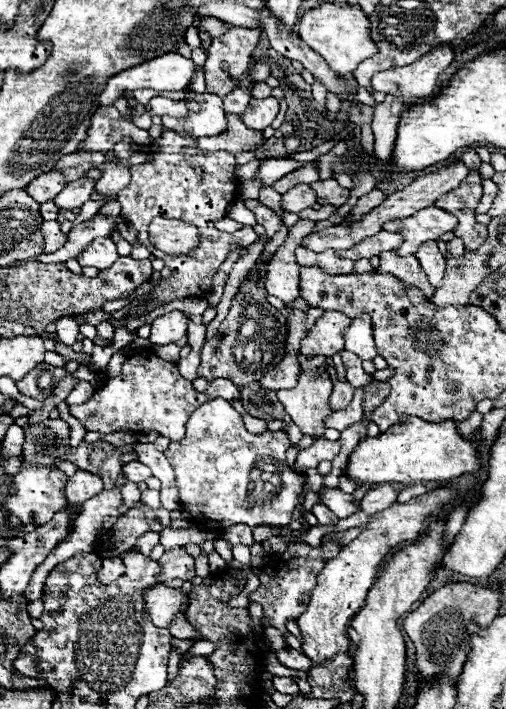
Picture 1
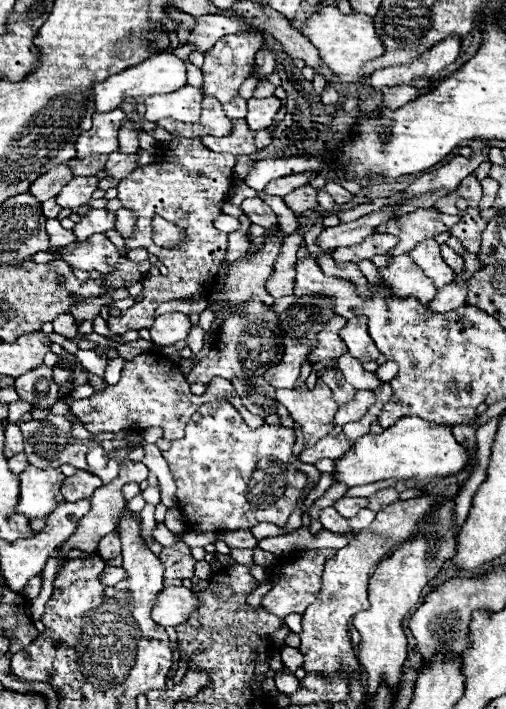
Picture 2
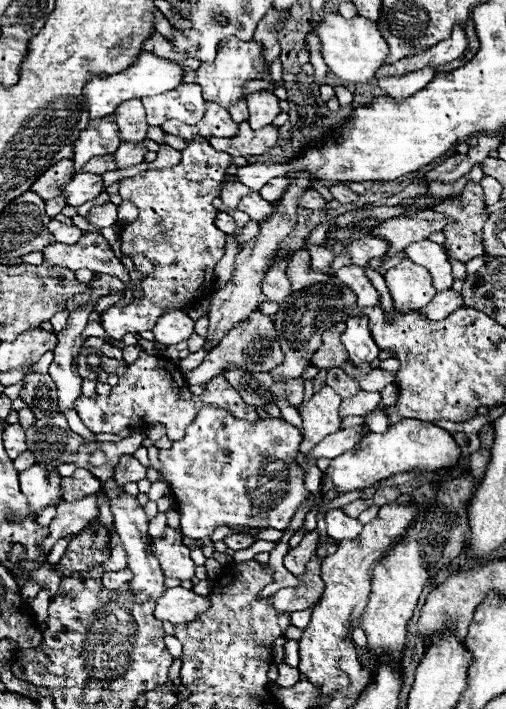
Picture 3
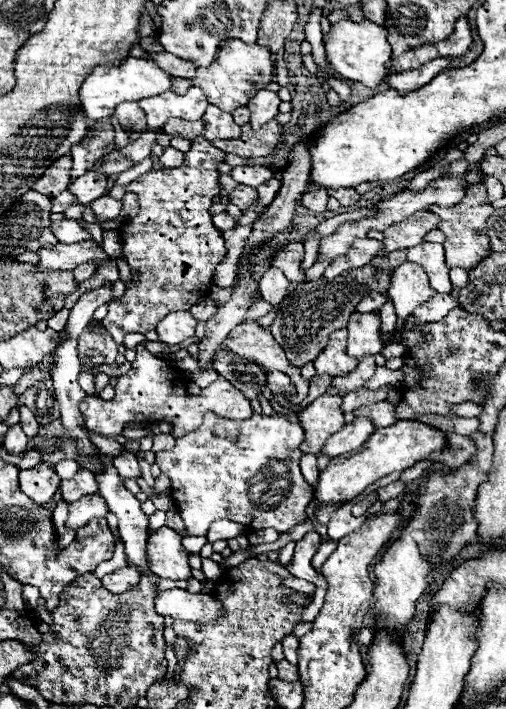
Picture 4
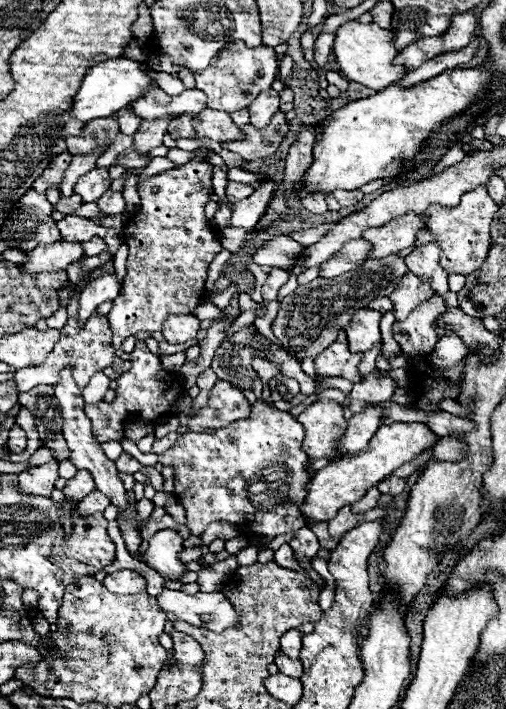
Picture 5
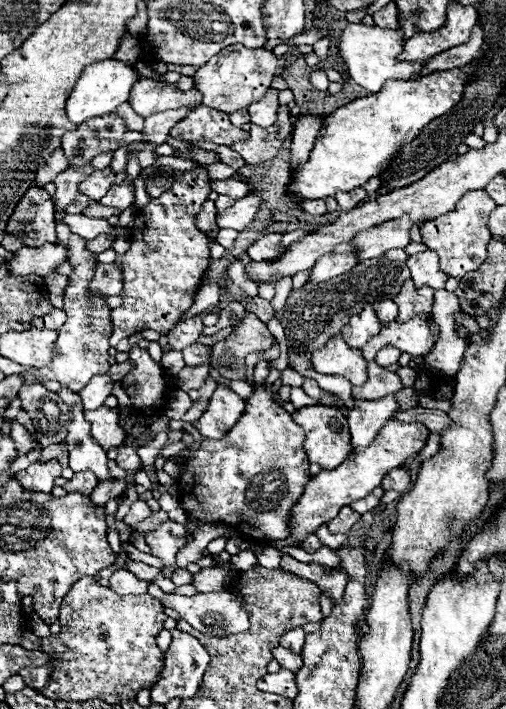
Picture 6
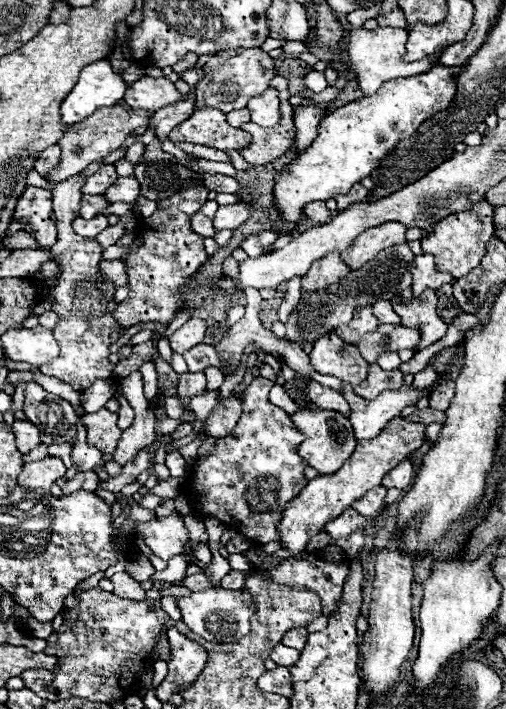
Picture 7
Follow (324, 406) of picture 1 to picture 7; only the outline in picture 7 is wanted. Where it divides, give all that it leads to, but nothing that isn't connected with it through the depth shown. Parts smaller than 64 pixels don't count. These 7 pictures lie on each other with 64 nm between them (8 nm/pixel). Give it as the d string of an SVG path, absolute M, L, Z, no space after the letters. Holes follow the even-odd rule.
M298 410L292 416L292 422L294 422L296 430L300 430L304 434L304 442L298 446L298 454L318 474L332 474L332 472L340 470L340 466L352 456L352 452L358 444L356 436L354 436L354 430L352 430L352 424L340 412L332 412L332 410L316 410L316 412Z

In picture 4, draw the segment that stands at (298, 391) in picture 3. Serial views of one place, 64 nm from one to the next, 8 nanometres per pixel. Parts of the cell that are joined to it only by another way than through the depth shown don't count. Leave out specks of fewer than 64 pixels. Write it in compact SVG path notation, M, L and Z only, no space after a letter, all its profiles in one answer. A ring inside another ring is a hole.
M273 370L268 373L269 388L273 394L281 396L296 396L297 390L289 377L280 371Z

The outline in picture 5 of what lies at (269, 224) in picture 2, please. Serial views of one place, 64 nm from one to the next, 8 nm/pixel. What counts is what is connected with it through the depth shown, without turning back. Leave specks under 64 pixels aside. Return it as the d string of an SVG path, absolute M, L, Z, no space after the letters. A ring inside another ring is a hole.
M228 180L228 184L226 184L226 196L228 196L230 202L244 200L244 198L248 198L252 192L254 192L254 188L248 186L248 184L240 184L240 182L236 184L236 182L232 182L232 180Z

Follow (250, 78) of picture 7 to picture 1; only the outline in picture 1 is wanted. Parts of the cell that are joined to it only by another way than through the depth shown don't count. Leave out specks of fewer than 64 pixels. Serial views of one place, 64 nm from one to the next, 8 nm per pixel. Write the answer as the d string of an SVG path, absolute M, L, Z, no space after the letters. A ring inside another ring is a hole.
M234 26L226 34L222 34L222 36L212 40L210 48L206 50L206 54L208 54L206 64L202 66L204 76L206 76L206 92L208 94L218 94L220 98L224 98L232 90L238 88L240 80L244 80L248 76L248 72L252 70L250 68L250 60L252 60L254 48L260 42L260 34L262 34L260 28L240 28L240 26Z

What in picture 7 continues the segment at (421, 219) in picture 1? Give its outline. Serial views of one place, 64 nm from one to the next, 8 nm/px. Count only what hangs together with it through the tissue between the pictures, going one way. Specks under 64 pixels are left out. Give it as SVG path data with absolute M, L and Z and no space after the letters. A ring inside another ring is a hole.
M386 222L384 226L368 228L364 234L356 238L348 252L340 254L340 258L348 264L350 270L358 270L366 262L370 262L380 250L386 250L388 246L394 246L398 242L406 242L404 232L406 228L398 222Z

